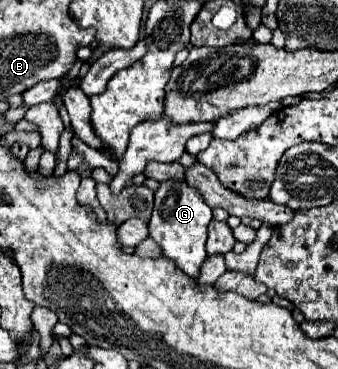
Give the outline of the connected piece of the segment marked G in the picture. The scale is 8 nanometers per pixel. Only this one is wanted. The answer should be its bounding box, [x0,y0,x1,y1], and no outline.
[149,180,211,278]

